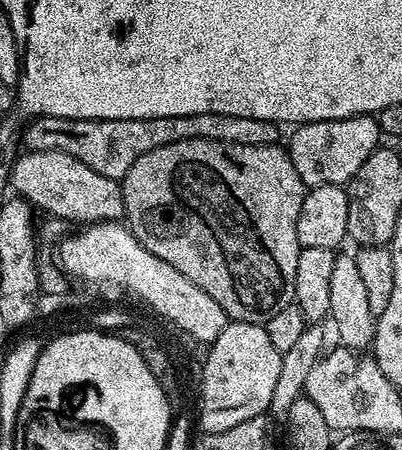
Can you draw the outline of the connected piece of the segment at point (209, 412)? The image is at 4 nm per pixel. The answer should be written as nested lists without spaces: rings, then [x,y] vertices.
[[[230,321],[220,331],[216,340],[209,342],[210,354],[205,354],[201,375],[200,394],[202,393],[202,414],[198,421],[201,432],[215,433],[228,431],[228,427],[236,427],[236,423],[244,423],[244,419],[261,417],[272,403],[272,393],[275,390],[276,379],[280,376],[283,354],[272,347],[272,339],[268,339],[265,325],[253,325],[247,321]]]

